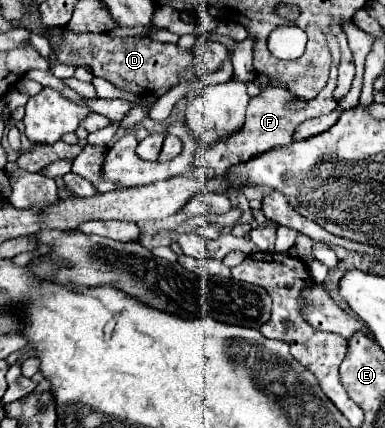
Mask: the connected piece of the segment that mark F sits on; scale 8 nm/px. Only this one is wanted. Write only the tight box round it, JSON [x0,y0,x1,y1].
[196,72,338,172]

